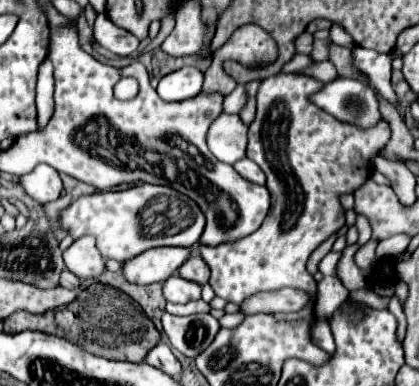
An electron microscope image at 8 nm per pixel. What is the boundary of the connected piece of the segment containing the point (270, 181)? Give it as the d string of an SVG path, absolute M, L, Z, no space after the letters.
M275 74L261 82L257 90L257 114L249 124L249 144L247 158L251 158L267 176L267 190L271 192L271 210L265 216L259 230L253 234L231 240L219 246L201 246L199 254L211 268L209 284L217 296L241 304L247 296L257 292L275 290L275 288L305 288L305 292L315 292L317 282L305 270L305 264L311 252L323 244L329 236L339 232L345 226L345 210L339 202L343 194L353 194L371 174L373 156L387 144L391 130L385 122L369 130L357 126L341 124L337 118L317 110L315 104L309 104L307 96L317 92L321 82L301 76L301 74Z

